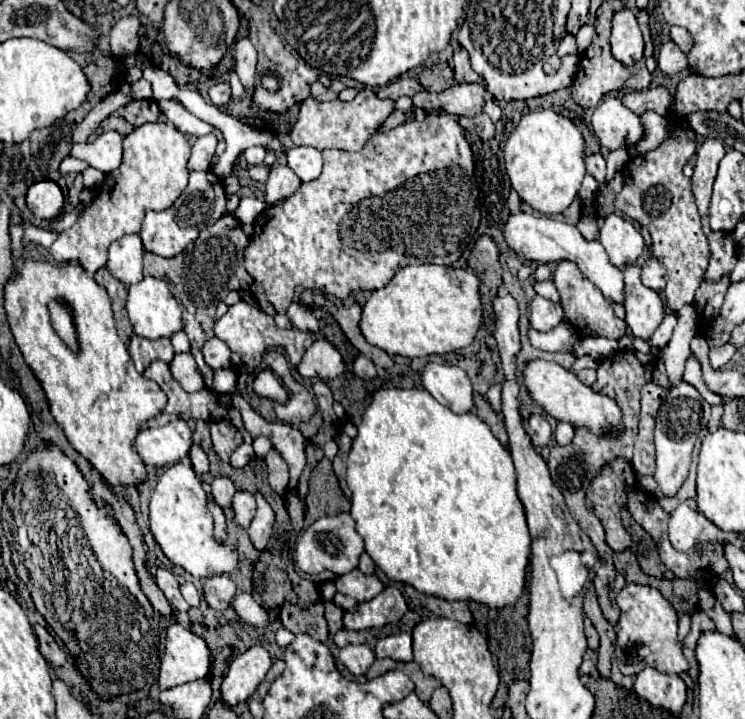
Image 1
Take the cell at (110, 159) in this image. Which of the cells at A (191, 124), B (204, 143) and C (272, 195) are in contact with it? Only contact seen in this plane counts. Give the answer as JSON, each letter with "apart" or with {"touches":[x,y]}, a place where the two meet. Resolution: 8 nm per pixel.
{"A":"apart","B":"apart","C":"apart"}

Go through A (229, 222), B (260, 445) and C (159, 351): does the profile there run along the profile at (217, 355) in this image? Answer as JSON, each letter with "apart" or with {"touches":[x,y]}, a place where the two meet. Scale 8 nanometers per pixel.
{"A":{"touches":[203,356]},"B":"apart","C":"apart"}

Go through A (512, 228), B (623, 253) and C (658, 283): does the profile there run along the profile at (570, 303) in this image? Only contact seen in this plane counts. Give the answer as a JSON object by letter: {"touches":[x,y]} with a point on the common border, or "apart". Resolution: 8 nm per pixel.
{"A":{"touches":[586,277]},"B":"apart","C":"apart"}

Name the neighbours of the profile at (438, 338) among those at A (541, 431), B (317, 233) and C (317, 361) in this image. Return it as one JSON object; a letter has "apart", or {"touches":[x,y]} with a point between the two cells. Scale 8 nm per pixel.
{"A":"apart","B":{"touches":[408,265]},"C":"apart"}

